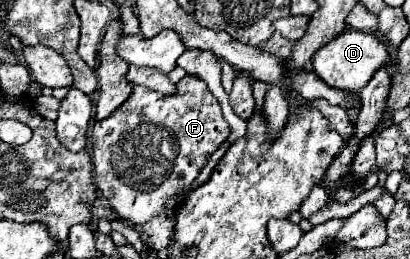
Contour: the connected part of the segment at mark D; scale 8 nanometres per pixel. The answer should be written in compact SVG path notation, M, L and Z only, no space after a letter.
M348 29L342 35L338 35L336 39L332 39L328 45L320 47L320 51L314 53L312 57L312 65L314 65L314 73L318 77L324 79L326 85L330 87L338 87L344 91L354 91L358 93L374 75L376 69L388 65L390 55L384 47L384 43L374 37L372 33L362 33L356 29Z

